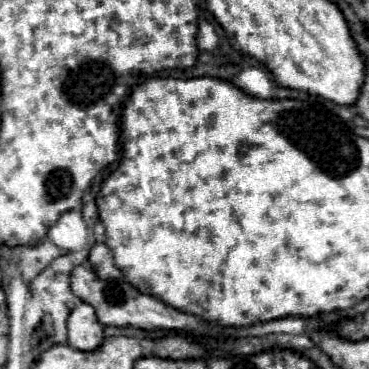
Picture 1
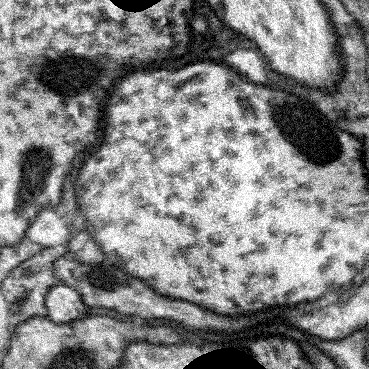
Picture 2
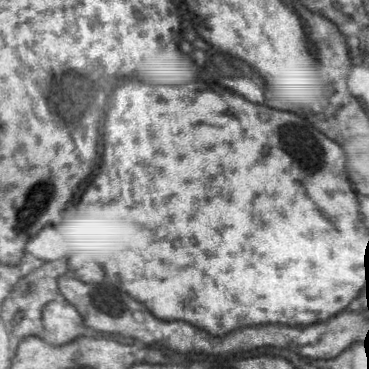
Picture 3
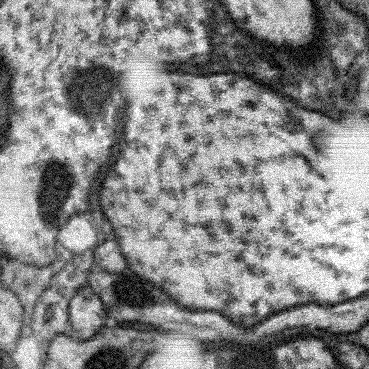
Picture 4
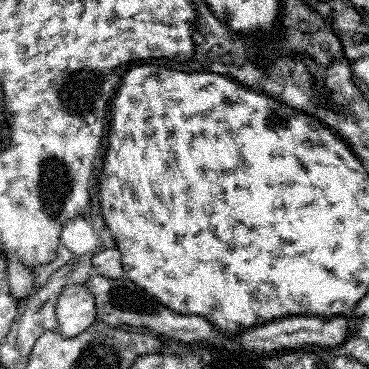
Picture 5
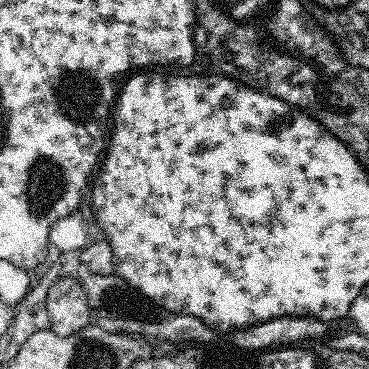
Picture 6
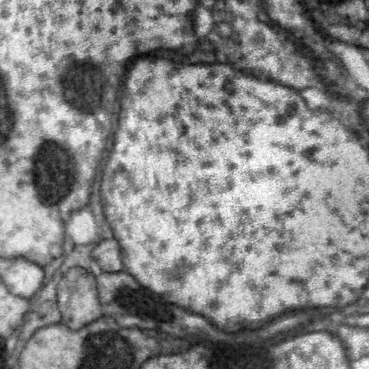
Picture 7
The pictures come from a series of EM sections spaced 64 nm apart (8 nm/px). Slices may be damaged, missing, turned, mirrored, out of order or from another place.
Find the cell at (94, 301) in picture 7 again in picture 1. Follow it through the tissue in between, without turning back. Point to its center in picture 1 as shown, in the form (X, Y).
(86, 334)

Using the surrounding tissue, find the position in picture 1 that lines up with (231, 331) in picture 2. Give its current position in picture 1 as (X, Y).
(235, 345)

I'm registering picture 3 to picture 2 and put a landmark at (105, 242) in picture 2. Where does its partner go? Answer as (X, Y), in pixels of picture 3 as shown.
(107, 265)

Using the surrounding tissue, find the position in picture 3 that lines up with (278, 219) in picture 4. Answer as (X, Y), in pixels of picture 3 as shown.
(242, 232)

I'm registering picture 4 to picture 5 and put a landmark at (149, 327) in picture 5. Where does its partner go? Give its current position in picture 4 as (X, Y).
(157, 324)

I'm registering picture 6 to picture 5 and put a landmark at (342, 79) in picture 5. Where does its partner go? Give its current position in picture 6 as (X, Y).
(350, 80)

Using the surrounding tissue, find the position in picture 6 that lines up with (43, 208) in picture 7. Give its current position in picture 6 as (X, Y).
(29, 217)

